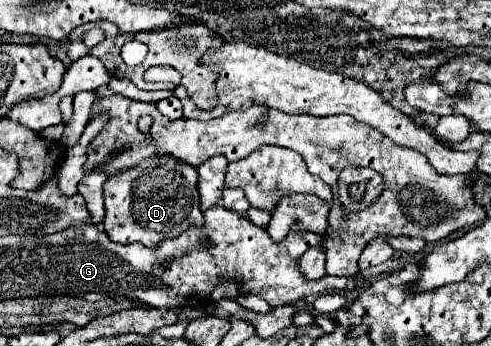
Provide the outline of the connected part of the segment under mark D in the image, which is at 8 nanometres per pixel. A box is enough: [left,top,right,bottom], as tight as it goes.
[103,157,203,247]

